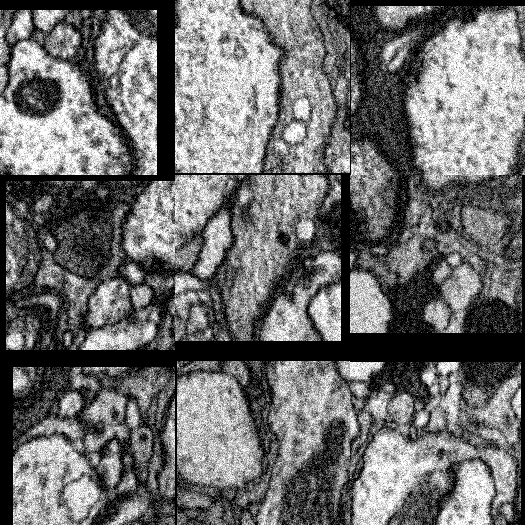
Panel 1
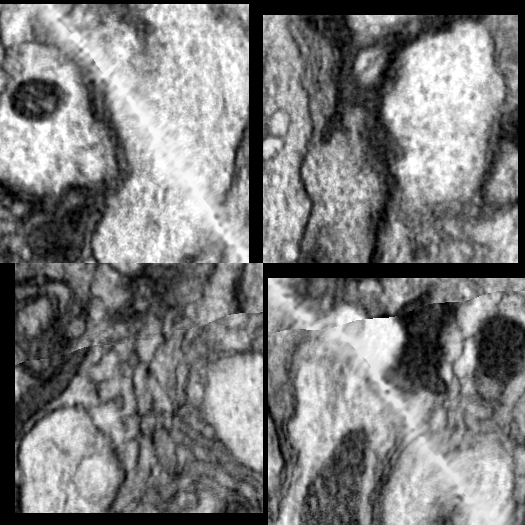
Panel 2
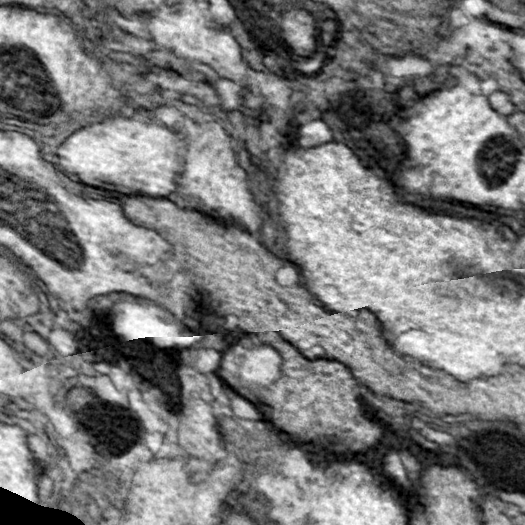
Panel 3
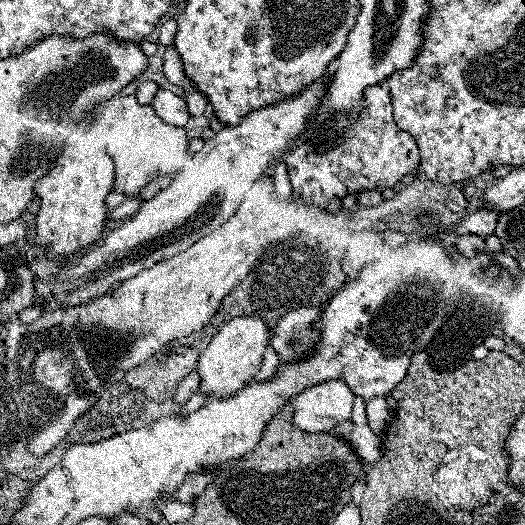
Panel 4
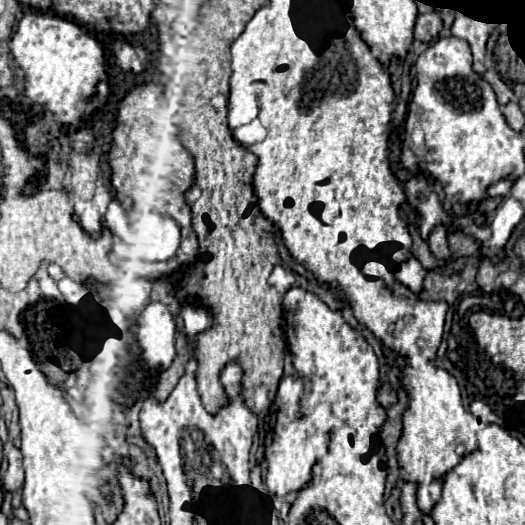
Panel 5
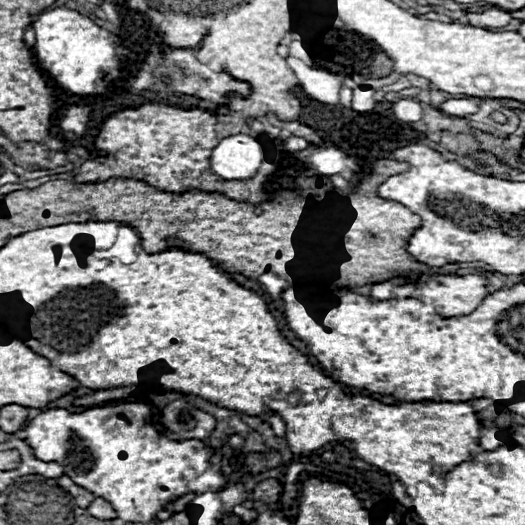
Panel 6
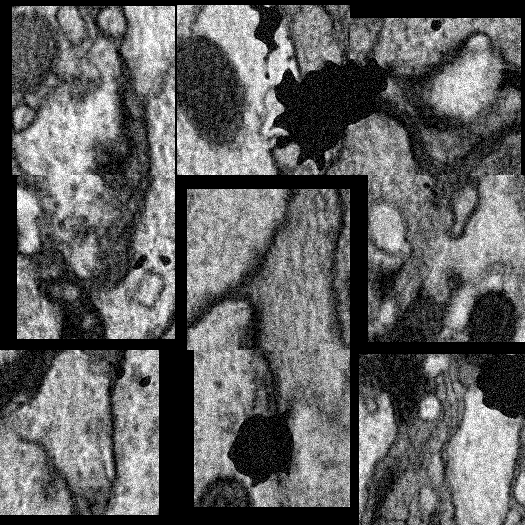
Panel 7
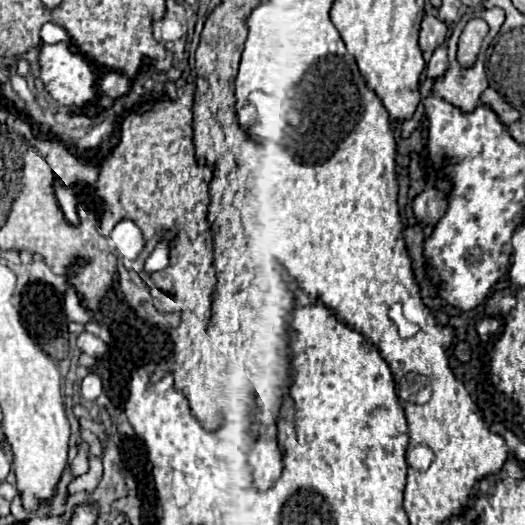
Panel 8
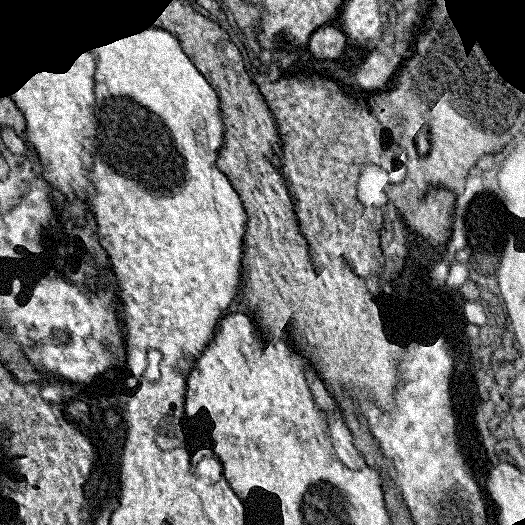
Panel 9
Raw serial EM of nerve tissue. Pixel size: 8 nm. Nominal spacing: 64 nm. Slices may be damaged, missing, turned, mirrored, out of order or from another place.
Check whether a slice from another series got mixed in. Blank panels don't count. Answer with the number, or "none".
4

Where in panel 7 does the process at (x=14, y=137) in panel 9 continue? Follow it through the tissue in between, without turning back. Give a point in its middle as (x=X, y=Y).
(x=79, y=128)

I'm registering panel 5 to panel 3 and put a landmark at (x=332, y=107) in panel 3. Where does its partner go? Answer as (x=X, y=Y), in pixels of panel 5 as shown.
(x=439, y=265)

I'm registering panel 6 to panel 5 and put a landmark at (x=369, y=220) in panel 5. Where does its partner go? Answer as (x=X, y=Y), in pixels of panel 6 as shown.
(x=209, y=369)

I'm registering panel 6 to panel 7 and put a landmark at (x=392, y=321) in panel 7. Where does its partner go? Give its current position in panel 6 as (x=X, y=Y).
(x=334, y=153)

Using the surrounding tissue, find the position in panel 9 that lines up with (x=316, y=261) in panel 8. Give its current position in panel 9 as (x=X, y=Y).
(x=206, y=276)

